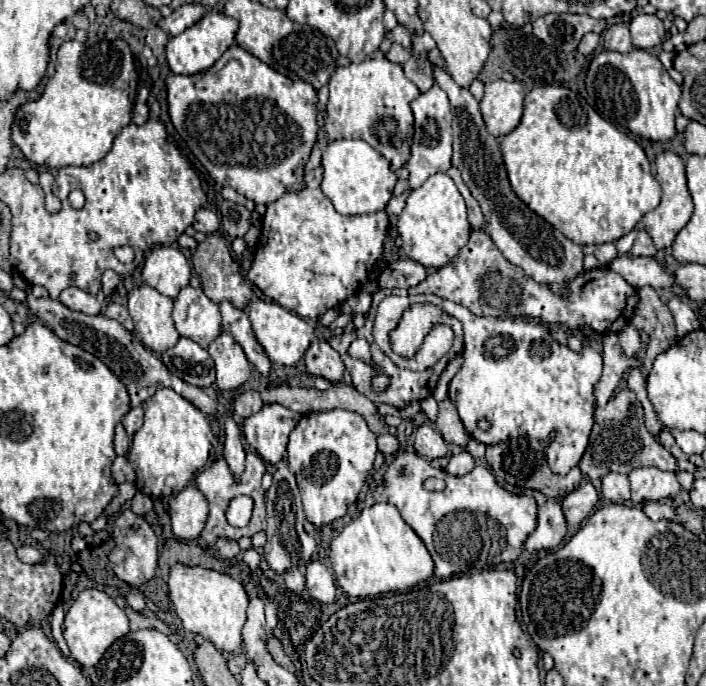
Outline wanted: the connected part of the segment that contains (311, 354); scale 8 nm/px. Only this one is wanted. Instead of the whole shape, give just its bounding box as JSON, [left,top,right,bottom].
[304,341,344,383]

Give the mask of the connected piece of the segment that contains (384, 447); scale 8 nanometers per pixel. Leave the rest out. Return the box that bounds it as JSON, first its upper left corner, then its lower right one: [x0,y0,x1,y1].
[378,435,400,455]

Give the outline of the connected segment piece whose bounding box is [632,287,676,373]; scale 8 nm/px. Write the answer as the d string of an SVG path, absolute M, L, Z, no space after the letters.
M642 287L638 291L638 305L636 313L632 319L632 325L638 329L646 331L650 335L650 343L646 347L646 353L642 357L640 371L650 373L652 361L660 351L666 351L674 339L676 339L676 329L674 329L674 319L668 311L668 307L658 299L656 291L652 287Z

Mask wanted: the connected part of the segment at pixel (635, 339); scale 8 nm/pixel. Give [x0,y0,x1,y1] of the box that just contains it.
[616,325,640,357]

